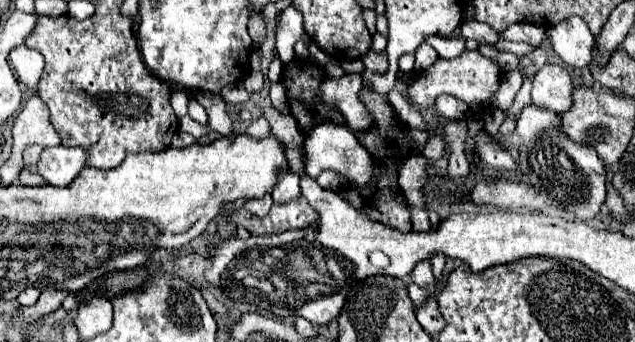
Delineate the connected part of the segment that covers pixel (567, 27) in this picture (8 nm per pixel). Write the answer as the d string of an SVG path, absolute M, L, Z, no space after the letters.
M566 18L558 26L552 26L550 30L552 48L554 52L574 68L584 68L592 62L592 46L594 36L586 22L580 18Z

